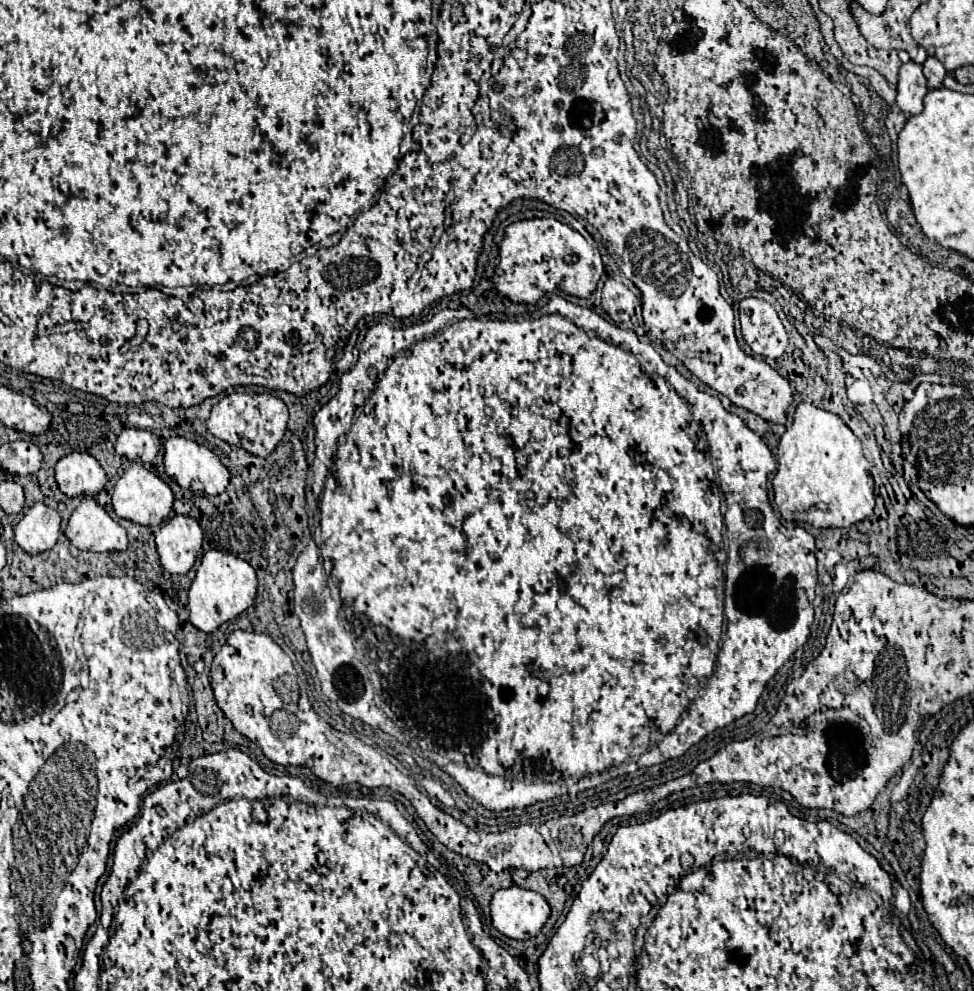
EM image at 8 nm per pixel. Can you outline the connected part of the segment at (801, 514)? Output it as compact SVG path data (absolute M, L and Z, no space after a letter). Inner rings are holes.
M799 403L795 409L793 423L783 433L777 451L777 473L773 477L773 491L781 517L805 521L817 517L817 527L851 527L853 523L859 523L865 517L869 517L875 507L873 478L879 478L877 475L887 472L881 459L881 448L869 446L863 447L861 441L839 415L819 409L813 403ZM817 503L825 503L827 509L825 511L817 509L813 513L811 507L815 507Z

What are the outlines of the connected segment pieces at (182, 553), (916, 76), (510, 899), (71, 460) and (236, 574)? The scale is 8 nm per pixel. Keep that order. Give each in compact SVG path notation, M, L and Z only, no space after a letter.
M175 515L155 533L155 543L161 565L169 573L187 573L201 551L203 531L197 519L189 515Z
M915 61L905 63L899 69L899 87L897 87L897 105L901 111L919 115L923 111L923 97L927 95L929 85L923 75L923 67Z
M517 885L501 889L491 899L491 921L497 931L511 939L537 937L551 915L547 899Z
M73 451L57 461L55 479L67 497L97 495L107 483L101 463L93 455L79 451Z
M211 549L203 555L201 565L197 567L197 575L189 589L189 623L203 633L211 633L221 623L245 611L253 603L255 593L257 593L255 569L235 555Z

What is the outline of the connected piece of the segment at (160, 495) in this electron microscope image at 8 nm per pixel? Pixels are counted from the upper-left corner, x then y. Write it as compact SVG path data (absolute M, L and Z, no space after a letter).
M133 463L129 469L125 469L121 479L113 487L113 511L117 513L117 517L129 519L133 523L159 525L169 517L171 507L173 507L171 487L141 463Z

